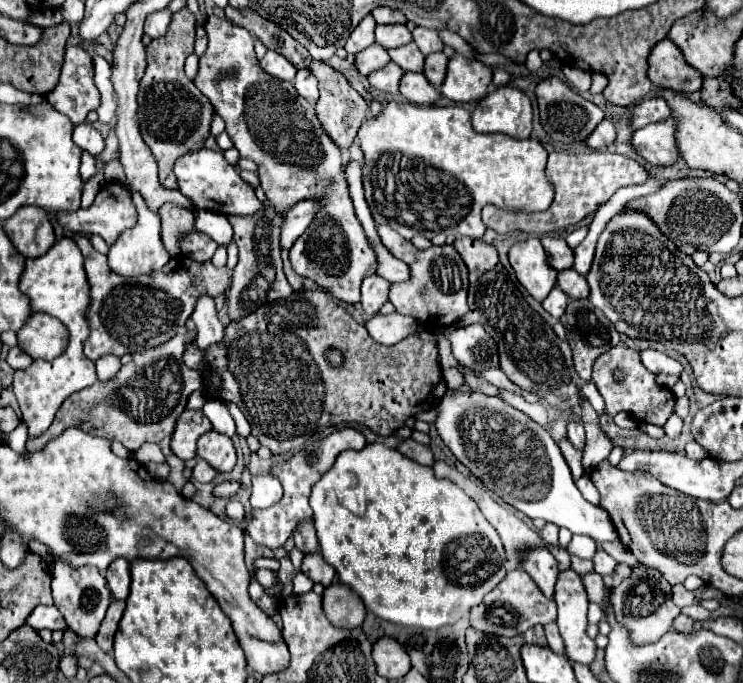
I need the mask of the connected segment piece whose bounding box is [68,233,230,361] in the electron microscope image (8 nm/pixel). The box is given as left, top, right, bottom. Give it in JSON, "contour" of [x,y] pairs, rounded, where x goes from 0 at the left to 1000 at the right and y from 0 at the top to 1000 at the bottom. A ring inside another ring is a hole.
{"contour":[[[92,341],[92,347],[100,350],[113,373],[113,394],[121,417],[121,447],[116,452],[121,493],[113,502],[113,520],[124,529],[145,517],[164,523],[218,505],[248,482],[272,429],[288,438],[293,429],[304,429],[310,417],[304,391],[293,394],[285,382],[266,388],[256,382],[256,376],[231,376],[215,397],[202,403],[164,406],[148,397],[143,373],[132,370],[116,344]]]}

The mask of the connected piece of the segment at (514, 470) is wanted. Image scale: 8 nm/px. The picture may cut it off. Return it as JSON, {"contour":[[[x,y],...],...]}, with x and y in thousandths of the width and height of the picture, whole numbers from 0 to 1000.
{"contour":[[[603,570],[587,596],[590,637],[611,669],[624,678],[651,713],[713,760],[732,760],[770,780],[791,783],[802,795],[829,792],[829,775],[810,742],[794,739],[773,710],[748,646],[735,628],[673,581],[641,572]]]}

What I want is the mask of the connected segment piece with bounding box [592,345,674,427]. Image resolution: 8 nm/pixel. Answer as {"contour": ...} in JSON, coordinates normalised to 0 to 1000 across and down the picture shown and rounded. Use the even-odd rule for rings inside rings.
{"contour":[[[829,505],[821,514],[816,514],[813,520],[808,520],[805,529],[799,531],[797,558],[802,561],[808,578],[810,578],[813,590],[816,590],[816,602],[818,602],[821,611],[826,611],[834,602],[843,602],[856,616],[878,619],[878,622],[891,625],[896,619],[896,613],[907,605],[907,575],[883,564],[883,549],[867,540],[867,534],[861,529],[861,517],[848,511],[848,508]],[[826,540],[840,543],[840,549],[843,549],[840,561],[826,561],[826,555],[824,555]]]}

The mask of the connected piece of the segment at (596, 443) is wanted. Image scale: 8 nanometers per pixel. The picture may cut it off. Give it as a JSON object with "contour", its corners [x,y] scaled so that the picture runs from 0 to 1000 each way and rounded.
{"contour":[[[786,578],[781,584],[781,613],[789,628],[789,652],[786,652],[783,679],[789,690],[797,690],[808,675],[813,675],[821,666],[826,652],[824,652],[824,643],[810,628],[805,616],[805,605],[797,599],[794,587]]]}

